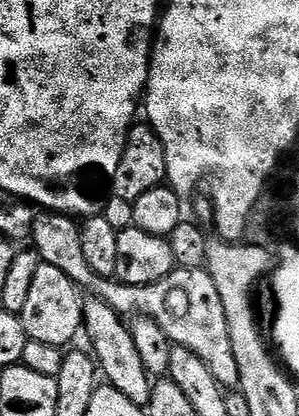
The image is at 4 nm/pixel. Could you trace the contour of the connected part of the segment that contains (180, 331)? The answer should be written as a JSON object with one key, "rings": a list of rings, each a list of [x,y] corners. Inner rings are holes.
{"rings":[[[42,210],[34,214],[32,250],[37,252],[42,263],[55,265],[71,282],[77,284],[82,292],[92,298],[102,299],[111,309],[122,317],[145,315],[167,333],[170,343],[191,349],[191,353],[211,369],[215,381],[222,388],[233,389],[240,384],[239,364],[235,361],[235,352],[231,349],[231,333],[227,333],[227,316],[223,314],[223,301],[215,289],[215,281],[211,281],[205,269],[175,269],[163,281],[155,281],[151,285],[136,287],[117,282],[116,278],[104,279],[87,265],[83,257],[83,245],[79,245],[81,228],[76,218],[63,215],[57,211]]]}

